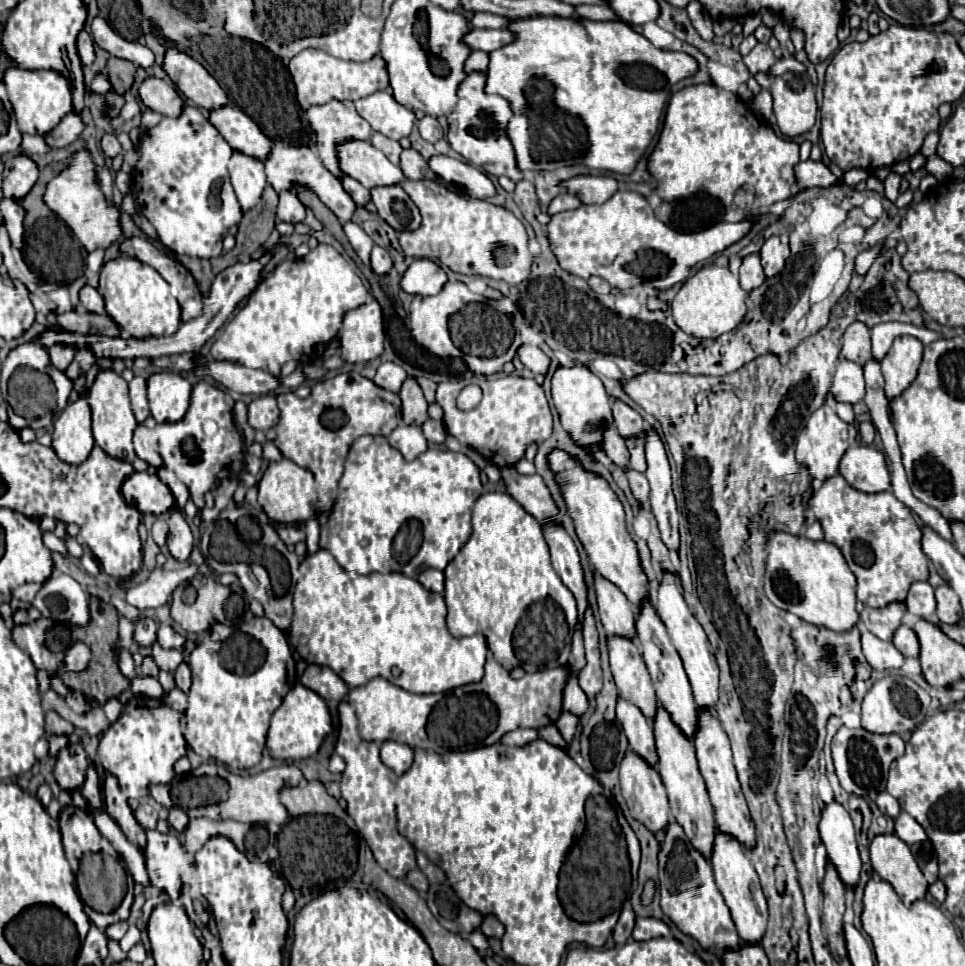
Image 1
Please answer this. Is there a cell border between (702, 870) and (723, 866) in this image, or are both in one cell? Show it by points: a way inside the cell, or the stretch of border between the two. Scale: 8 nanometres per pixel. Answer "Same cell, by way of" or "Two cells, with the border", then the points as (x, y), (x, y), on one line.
Two cells, with the border (710, 861), (716, 887), (720, 890), (730, 910), (736, 931), (743, 944)

